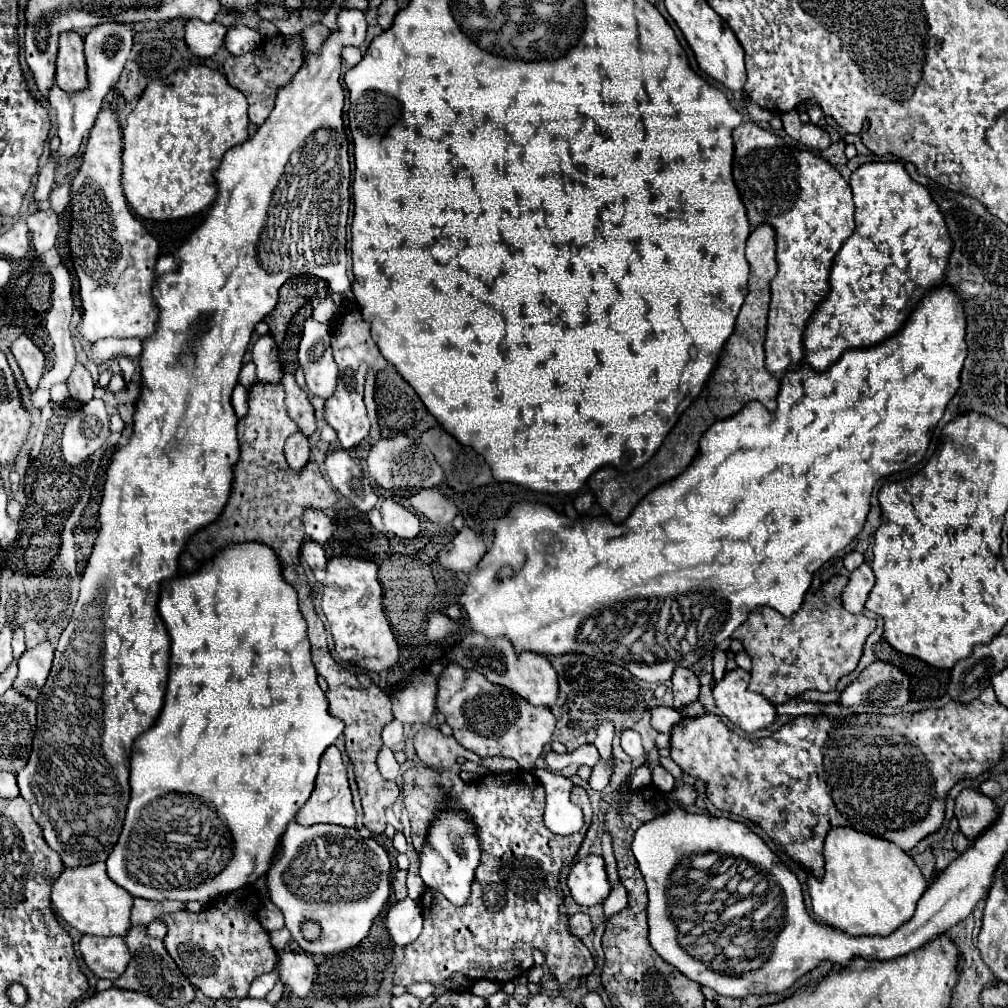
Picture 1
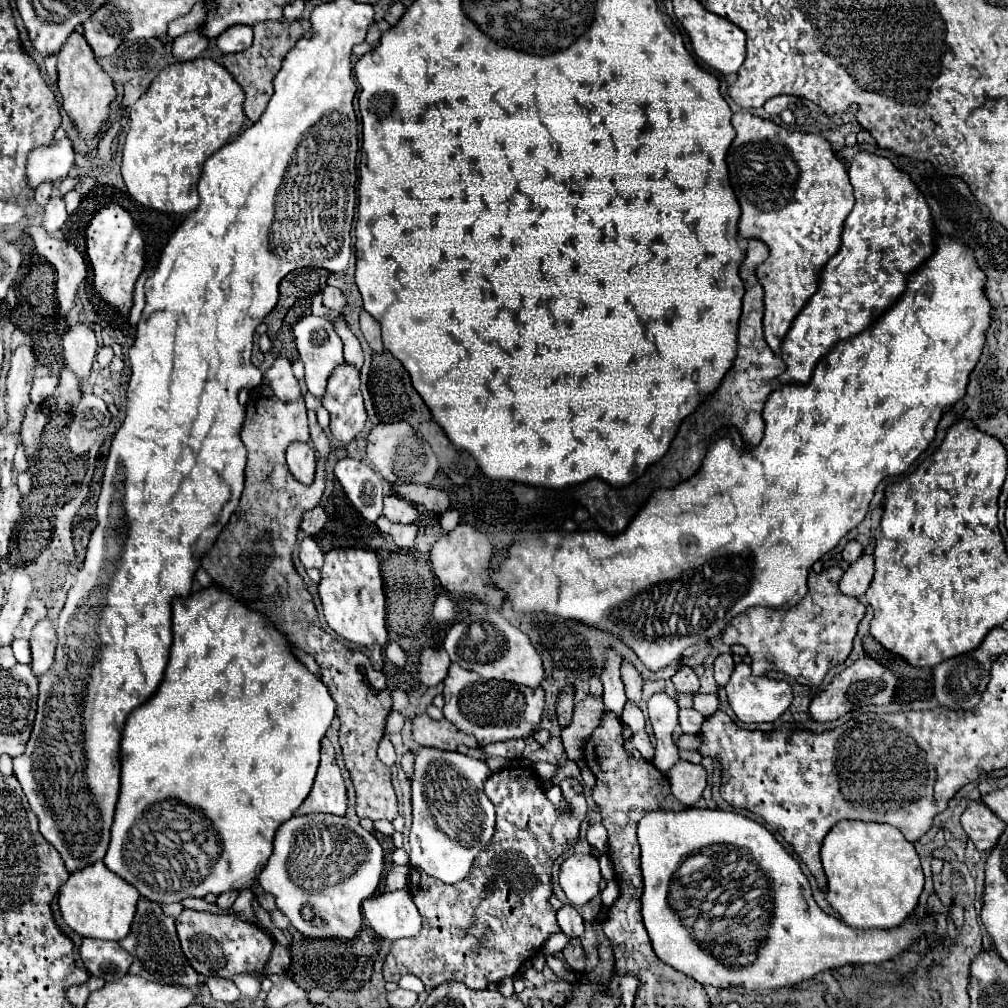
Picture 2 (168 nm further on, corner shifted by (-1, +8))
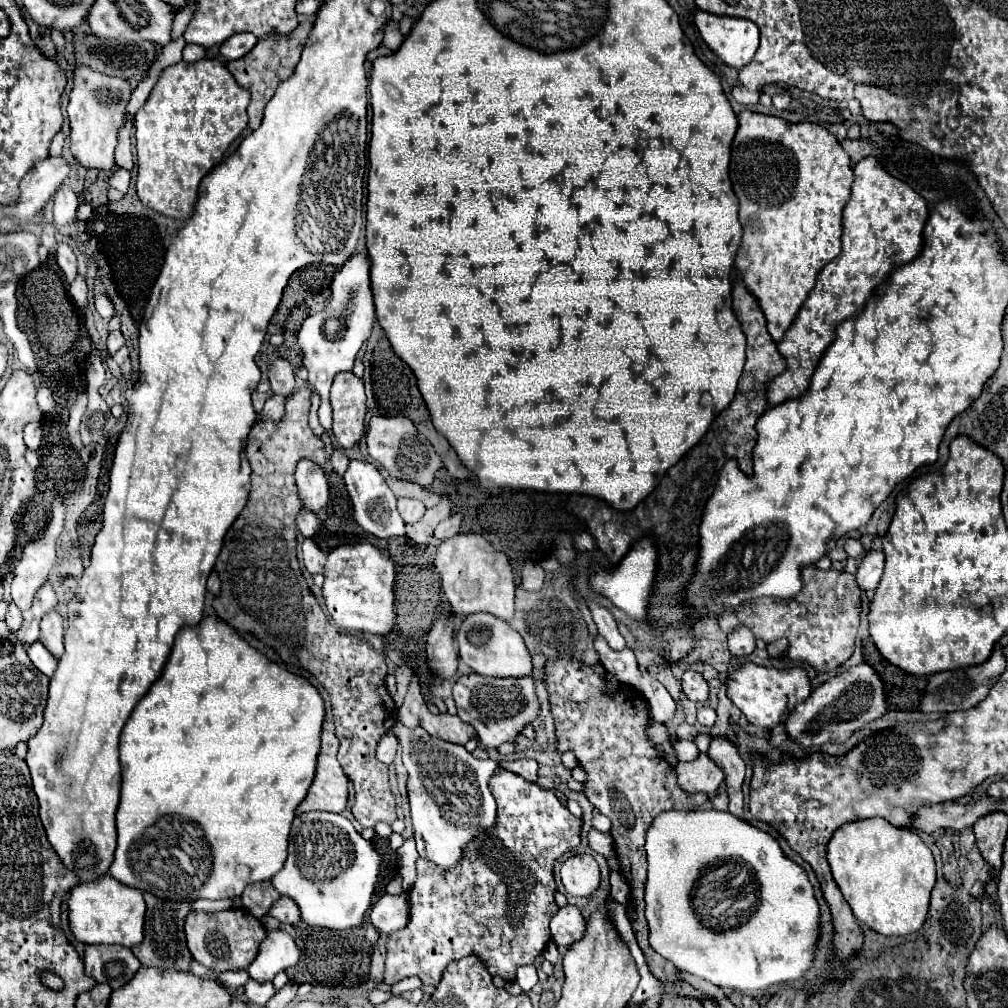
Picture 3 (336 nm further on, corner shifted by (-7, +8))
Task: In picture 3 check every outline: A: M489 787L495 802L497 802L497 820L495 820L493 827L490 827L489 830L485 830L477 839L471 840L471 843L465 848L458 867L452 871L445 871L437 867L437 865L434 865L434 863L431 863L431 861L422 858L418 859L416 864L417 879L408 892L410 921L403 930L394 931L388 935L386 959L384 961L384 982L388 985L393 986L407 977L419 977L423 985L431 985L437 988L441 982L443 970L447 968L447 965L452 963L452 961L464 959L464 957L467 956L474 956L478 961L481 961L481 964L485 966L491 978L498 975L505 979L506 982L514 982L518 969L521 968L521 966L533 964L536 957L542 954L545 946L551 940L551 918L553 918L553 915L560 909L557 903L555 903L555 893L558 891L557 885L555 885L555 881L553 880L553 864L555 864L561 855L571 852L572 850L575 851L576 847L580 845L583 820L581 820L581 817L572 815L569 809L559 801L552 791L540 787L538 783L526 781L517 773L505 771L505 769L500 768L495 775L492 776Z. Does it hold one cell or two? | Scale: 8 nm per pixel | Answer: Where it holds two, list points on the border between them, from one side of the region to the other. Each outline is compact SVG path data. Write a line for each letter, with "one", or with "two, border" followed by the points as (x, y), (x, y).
A: one

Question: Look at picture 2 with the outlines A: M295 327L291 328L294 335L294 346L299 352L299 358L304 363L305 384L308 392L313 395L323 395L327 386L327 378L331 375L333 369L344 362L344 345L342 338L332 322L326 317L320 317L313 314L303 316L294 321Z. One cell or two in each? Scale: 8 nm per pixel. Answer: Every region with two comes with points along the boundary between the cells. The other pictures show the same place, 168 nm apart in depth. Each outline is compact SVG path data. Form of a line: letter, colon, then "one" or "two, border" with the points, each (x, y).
A: one

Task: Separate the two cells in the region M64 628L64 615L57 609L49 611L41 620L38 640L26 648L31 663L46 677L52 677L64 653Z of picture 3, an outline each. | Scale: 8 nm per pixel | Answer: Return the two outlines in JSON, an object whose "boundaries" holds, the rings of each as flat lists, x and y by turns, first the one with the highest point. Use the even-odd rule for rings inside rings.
{"boundaries":[[[57,609,46,613,40,623,38,640,51,653,51,656,58,660,64,653,64,628,65,617]],[[39,640,33,642,26,648,27,655,34,667,44,673,46,677,52,677,58,664,58,659,51,656]]]}

